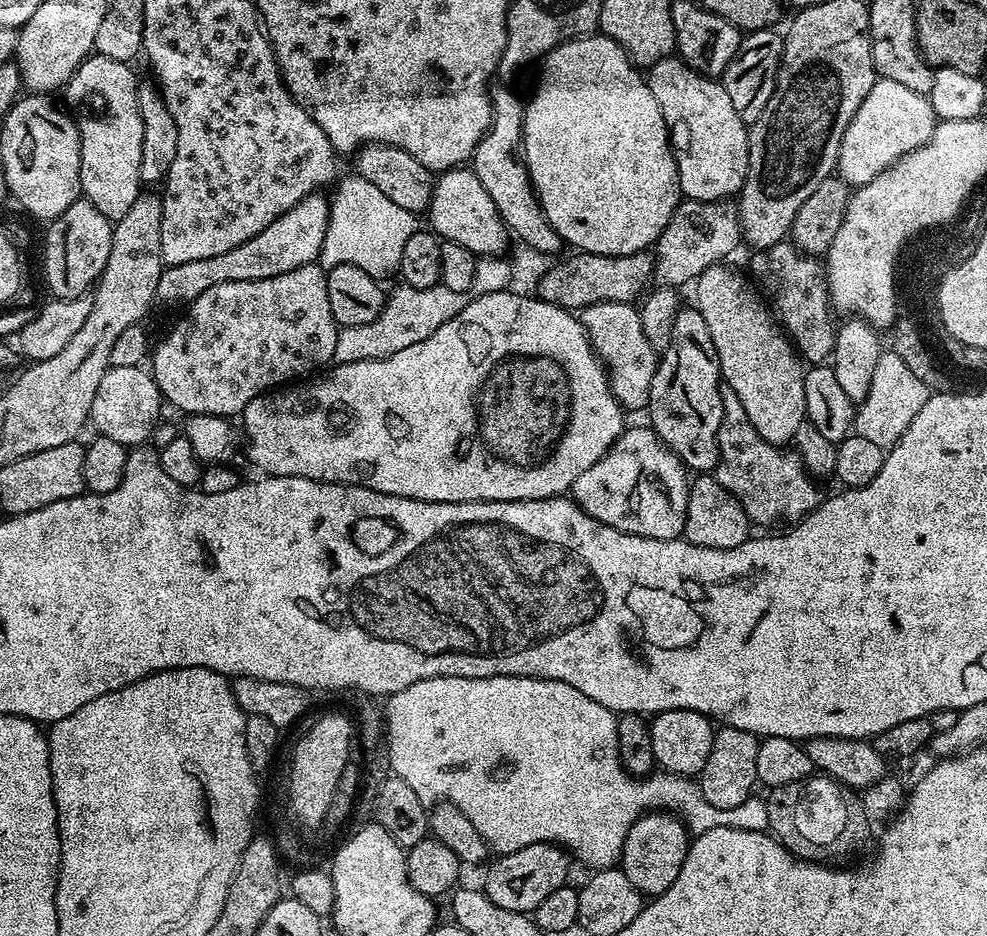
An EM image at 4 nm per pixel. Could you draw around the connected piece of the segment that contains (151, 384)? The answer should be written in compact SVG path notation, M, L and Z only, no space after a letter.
M118 366L117 368L109 367L106 374L102 374L102 382L98 382L98 394L94 394L94 406L92 407L92 415L90 417L91 427L96 427L95 430L99 435L105 436L106 438L114 438L114 442L123 444L125 448L131 450L137 446L143 445L144 440L152 432L152 427L156 424L156 419L160 416L160 404L162 405L162 395L160 393L159 387L155 382L155 378L152 375L151 371L144 366Z

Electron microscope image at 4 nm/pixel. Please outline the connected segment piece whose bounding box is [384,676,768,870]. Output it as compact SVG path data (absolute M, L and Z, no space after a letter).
M435 676L426 678L422 682L414 682L414 686L406 686L406 690L401 692L393 692L390 703L392 703L392 708L390 706L384 708L384 722L388 733L388 753L392 763L392 772L402 782L406 782L406 786L410 786L414 794L418 794L418 798L425 806L431 806L442 800L449 800L454 806L458 806L458 810L462 810L462 814L466 814L466 818L474 822L474 830L482 834L489 849L496 854L522 850L526 846L535 844L555 844L567 850L573 857L576 855L588 867L588 870L610 868L620 859L624 839L632 823L645 812L653 810L663 810L679 816L684 821L685 828L692 834L715 828L749 828L755 832L762 832L768 827L767 806L763 799L749 799L746 810L718 810L710 806L710 802L706 802L699 783L695 779L675 776L673 772L663 770L653 771L643 778L631 776L622 766L618 754L617 713L594 702L594 698L586 698L582 690L574 690L574 686L566 686L566 682L561 680L539 680L529 676L487 676L486 678Z

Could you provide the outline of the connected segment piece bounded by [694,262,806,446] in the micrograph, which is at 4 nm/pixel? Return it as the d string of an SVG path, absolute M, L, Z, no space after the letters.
M721 262L702 270L702 274L694 281L694 306L702 314L702 318L706 318L706 326L710 330L710 338L714 342L714 350L720 363L723 383L728 384L734 394L738 394L738 402L742 402L742 407L746 410L748 424L754 426L754 430L758 430L758 434L762 434L766 442L777 446L791 445L798 426L806 420L805 365L791 339L778 323L777 317L762 299L761 293L750 283L749 277L745 273L744 277L742 273L727 268L728 266Z

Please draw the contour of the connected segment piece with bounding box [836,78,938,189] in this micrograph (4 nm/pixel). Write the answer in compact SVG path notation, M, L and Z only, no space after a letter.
M877 78L874 86L870 86L870 94L862 98L862 106L858 106L854 118L850 118L846 134L842 134L836 172L845 184L858 189L906 154L918 150L918 146L928 143L937 123L927 96L914 94L914 90L898 82Z

